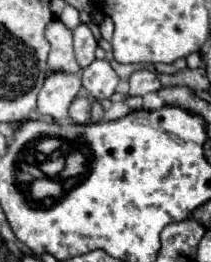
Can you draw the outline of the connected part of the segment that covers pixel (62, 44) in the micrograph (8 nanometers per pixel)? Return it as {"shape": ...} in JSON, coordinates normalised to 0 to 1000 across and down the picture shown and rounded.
{"shape":[[[242,76],[213,107],[213,145],[242,168],[232,198],[232,275],[327,275],[374,282],[384,260],[346,214],[346,130],[289,76]]]}

